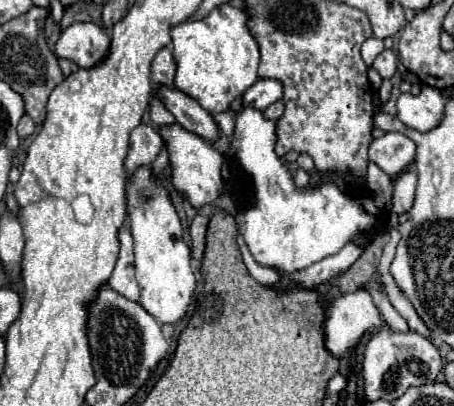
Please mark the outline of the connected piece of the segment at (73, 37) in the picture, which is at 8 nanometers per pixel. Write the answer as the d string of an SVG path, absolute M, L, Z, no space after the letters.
M77 22L61 30L55 42L55 54L59 58L73 60L81 68L91 68L107 56L111 38L105 30L91 22Z

